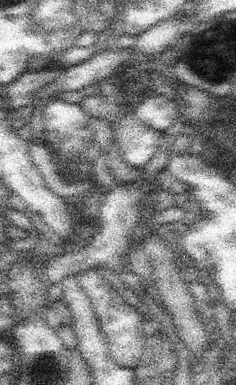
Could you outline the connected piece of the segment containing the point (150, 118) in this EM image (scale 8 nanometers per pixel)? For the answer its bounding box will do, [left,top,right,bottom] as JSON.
[136,95,179,132]

